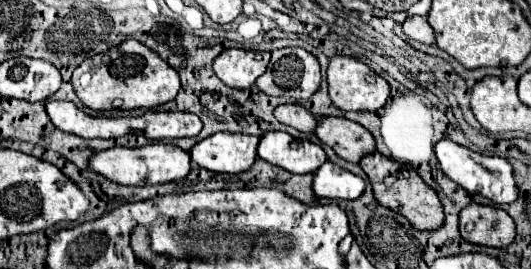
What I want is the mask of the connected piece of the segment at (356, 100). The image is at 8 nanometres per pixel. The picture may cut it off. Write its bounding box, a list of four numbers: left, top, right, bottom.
[328,55,390,111]

